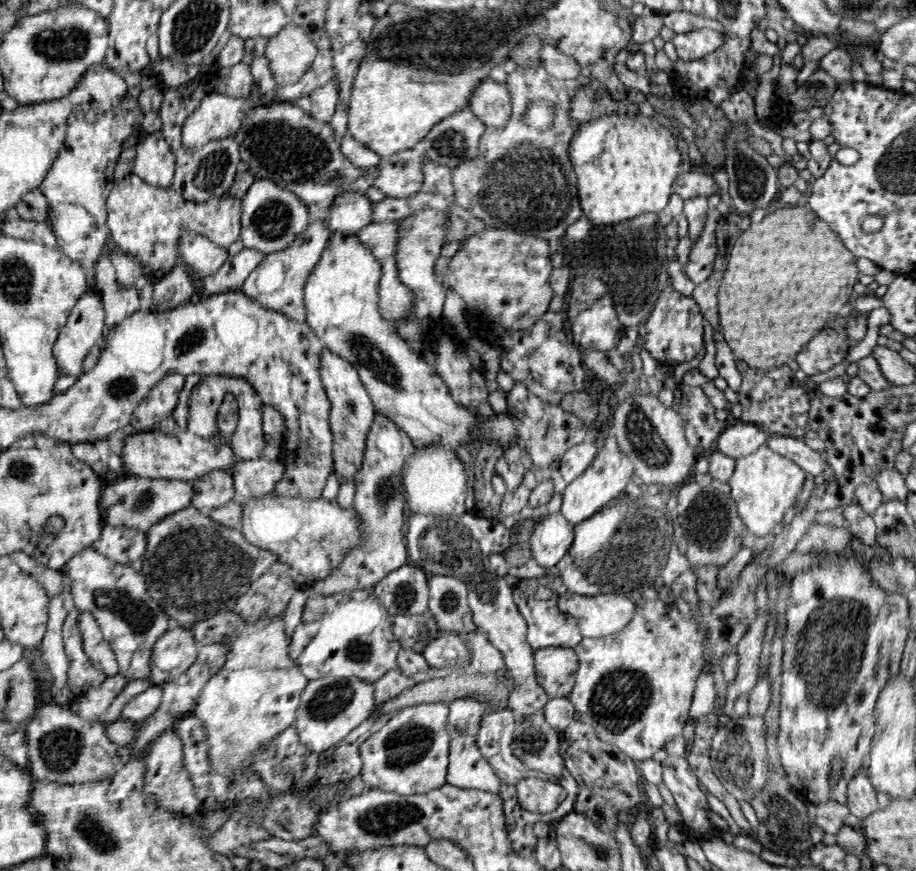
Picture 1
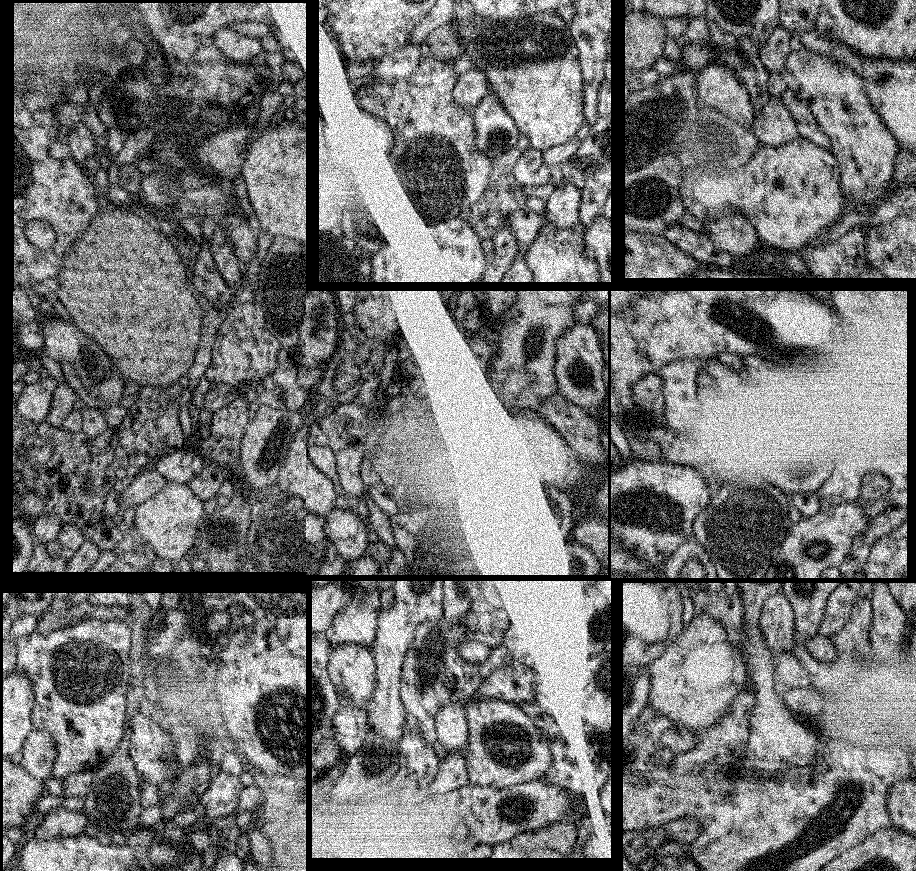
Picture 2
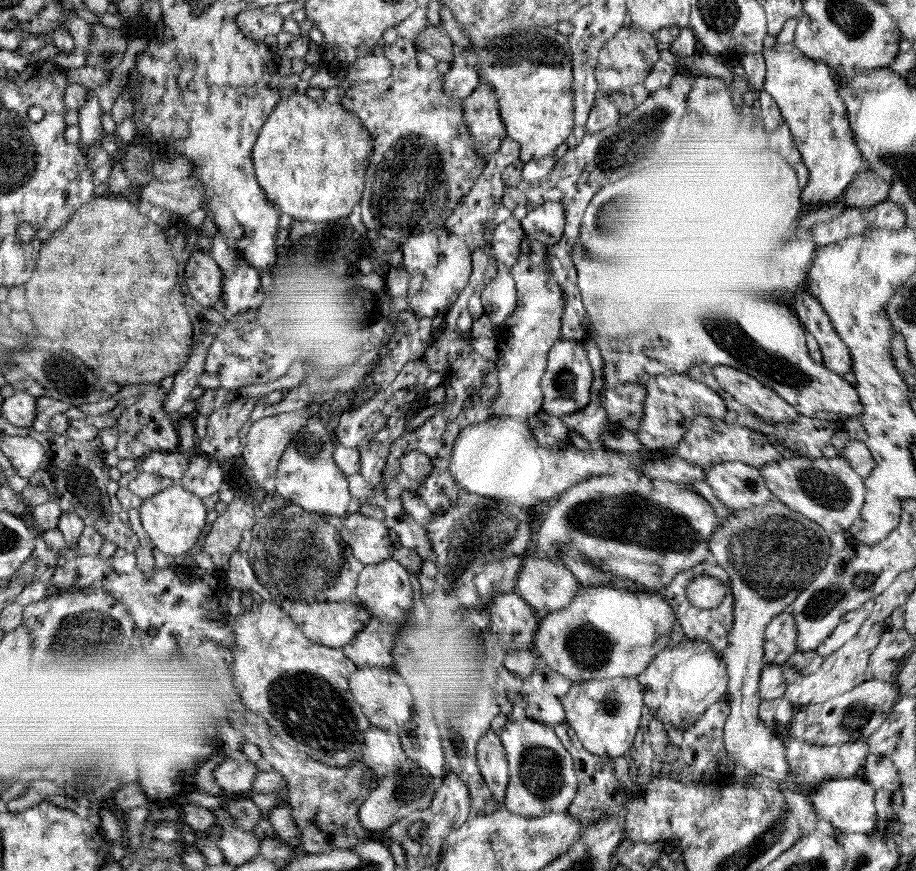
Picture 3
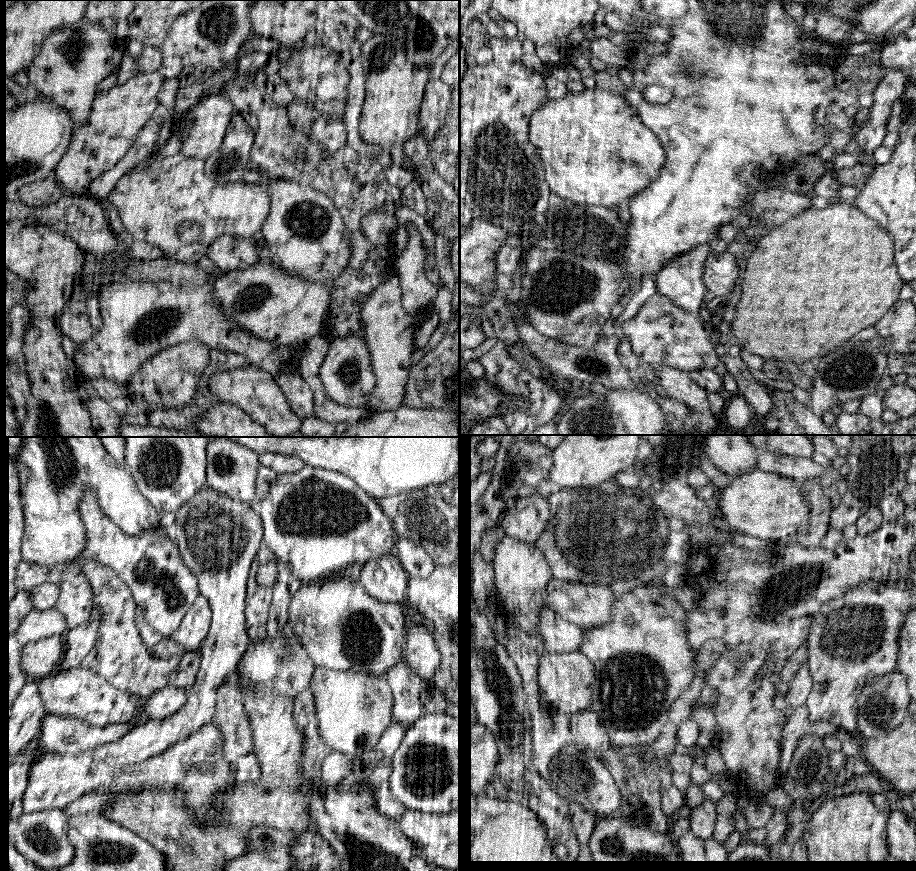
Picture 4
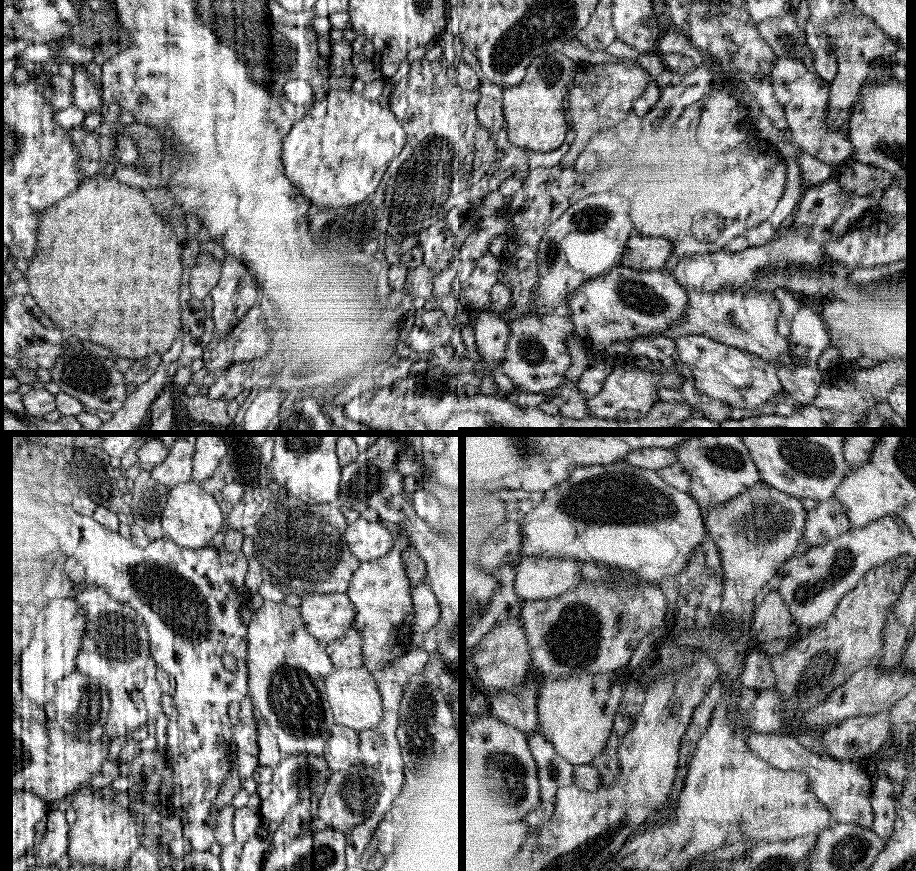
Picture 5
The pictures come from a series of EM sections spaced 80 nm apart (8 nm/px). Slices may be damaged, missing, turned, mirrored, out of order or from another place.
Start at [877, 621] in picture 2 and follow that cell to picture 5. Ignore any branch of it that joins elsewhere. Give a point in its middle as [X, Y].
[894, 636]

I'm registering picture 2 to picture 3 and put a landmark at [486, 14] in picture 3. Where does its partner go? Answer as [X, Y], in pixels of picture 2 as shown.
[501, 7]

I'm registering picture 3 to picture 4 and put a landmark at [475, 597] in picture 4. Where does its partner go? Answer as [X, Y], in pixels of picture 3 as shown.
[448, 619]

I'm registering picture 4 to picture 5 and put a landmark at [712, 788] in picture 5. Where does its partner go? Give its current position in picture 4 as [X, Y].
[202, 774]

